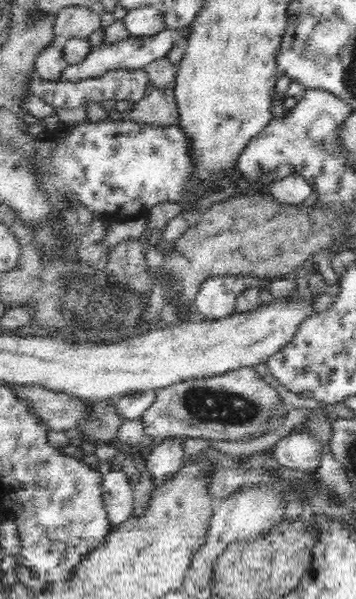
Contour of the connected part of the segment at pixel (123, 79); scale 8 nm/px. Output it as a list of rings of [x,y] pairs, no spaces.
[[[116,68],[102,74],[102,76],[88,79],[78,84],[44,81],[36,70],[33,71],[28,78],[29,80],[23,83],[27,91],[32,92],[32,94],[42,99],[42,101],[58,109],[76,109],[77,107],[84,107],[89,104],[88,101],[100,103],[103,100],[114,100],[138,103],[145,96],[144,92],[146,92],[148,82],[151,82],[147,72],[143,68]]]

